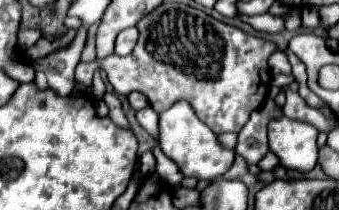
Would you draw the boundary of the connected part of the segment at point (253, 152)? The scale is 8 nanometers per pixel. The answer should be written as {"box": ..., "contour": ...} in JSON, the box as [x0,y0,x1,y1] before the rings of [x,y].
{"box":[235,98,283,166],"contour":[[[267,98],[259,110],[251,112],[251,120],[243,126],[237,136],[235,154],[243,156],[251,166],[257,166],[259,160],[267,154],[267,124],[271,118],[281,118],[283,108],[275,104],[275,100]]]}

